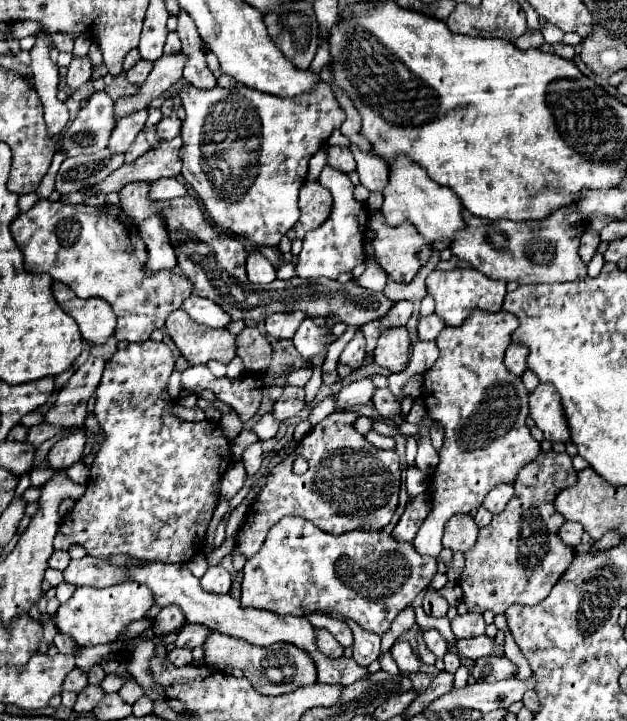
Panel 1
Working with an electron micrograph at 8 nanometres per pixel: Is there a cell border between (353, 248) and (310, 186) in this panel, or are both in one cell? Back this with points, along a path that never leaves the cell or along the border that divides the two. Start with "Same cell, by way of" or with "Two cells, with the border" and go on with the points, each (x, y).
Two cells, with the border (303, 240), (309, 231), (318, 229), (323, 225), (331, 214), (333, 196), (331, 191), (323, 187), (318, 181)

